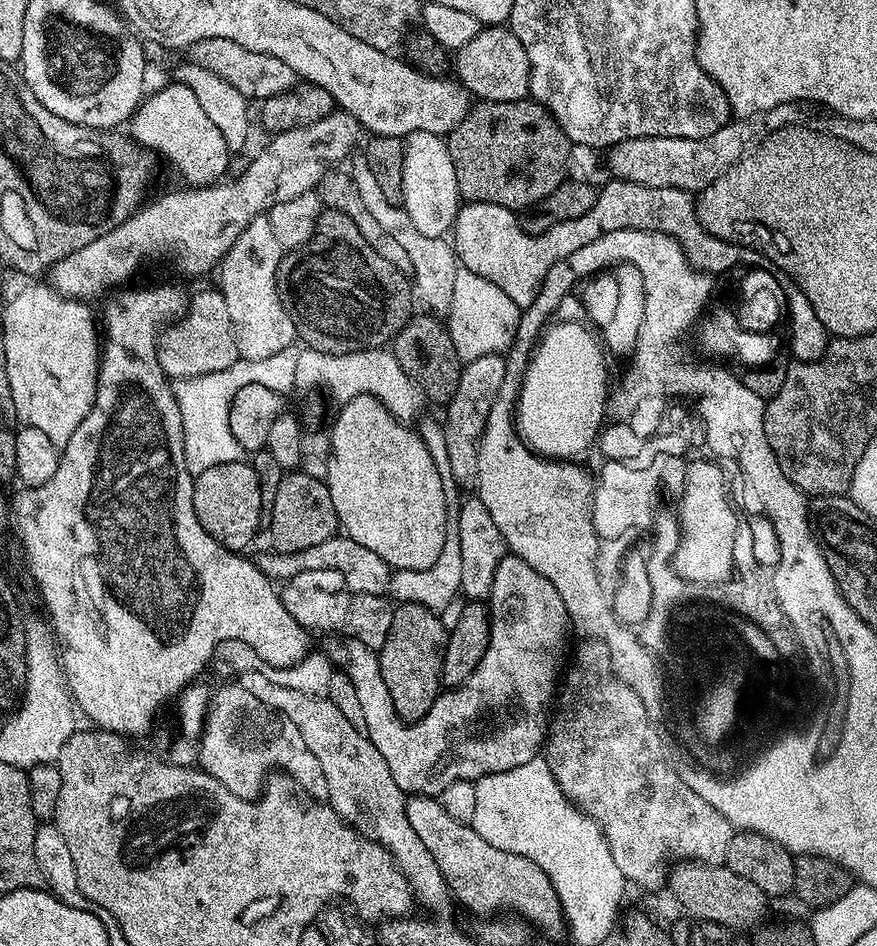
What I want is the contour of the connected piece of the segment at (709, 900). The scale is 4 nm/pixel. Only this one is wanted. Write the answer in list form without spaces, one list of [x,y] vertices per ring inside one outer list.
[[[677,863],[669,871],[666,888],[667,891],[672,891],[673,898],[692,915],[692,918],[705,924],[720,924],[733,930],[752,930],[765,919],[764,892],[758,890],[754,882],[734,874],[734,870],[730,870],[724,864]]]

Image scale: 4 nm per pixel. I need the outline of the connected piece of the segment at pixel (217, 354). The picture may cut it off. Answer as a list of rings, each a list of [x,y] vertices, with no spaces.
[[[223,291],[193,295],[188,311],[159,333],[156,356],[164,373],[173,381],[189,380],[231,368],[238,359],[238,341],[230,322],[230,310],[226,310]]]

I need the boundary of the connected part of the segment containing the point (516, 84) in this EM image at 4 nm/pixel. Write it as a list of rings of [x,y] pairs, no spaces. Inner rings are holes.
[[[481,27],[473,41],[455,49],[454,56],[456,56],[455,79],[463,84],[464,89],[477,101],[514,102],[529,95],[530,58],[526,58],[526,50],[522,42],[518,42],[511,27]]]

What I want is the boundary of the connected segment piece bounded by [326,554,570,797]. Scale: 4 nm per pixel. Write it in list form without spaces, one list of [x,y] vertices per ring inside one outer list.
[[[504,555],[494,572],[490,595],[490,646],[486,654],[482,654],[478,670],[474,670],[474,674],[470,674],[470,678],[466,678],[459,688],[441,691],[434,706],[430,706],[427,717],[413,724],[400,720],[394,710],[394,702],[390,702],[390,690],[386,690],[386,682],[382,682],[379,655],[354,639],[349,639],[348,644],[339,644],[336,638],[329,639],[332,641],[326,647],[326,655],[329,660],[338,662],[339,671],[352,677],[354,690],[358,690],[362,714],[366,718],[368,741],[374,750],[378,750],[378,754],[382,754],[382,758],[386,758],[386,766],[390,766],[390,774],[394,774],[394,782],[398,782],[403,792],[414,796],[439,797],[440,791],[450,786],[450,782],[475,782],[502,770],[514,770],[514,766],[522,766],[541,755],[550,727],[550,713],[558,696],[562,665],[570,652],[569,607],[569,604],[562,602],[562,594],[558,594],[550,578],[542,578],[542,574],[538,574],[538,570],[534,570],[534,566],[522,558]]]

